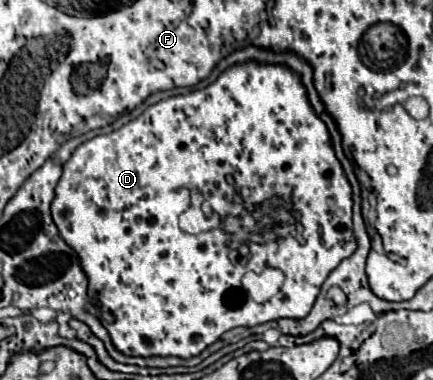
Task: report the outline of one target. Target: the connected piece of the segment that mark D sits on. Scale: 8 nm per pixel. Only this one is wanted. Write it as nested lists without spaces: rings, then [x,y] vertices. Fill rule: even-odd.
[[[247,60],[243,64],[229,66],[207,88],[193,90],[189,94],[181,94],[181,96],[175,96],[175,98],[165,98],[165,100],[149,106],[141,116],[137,116],[129,124],[121,126],[119,130],[95,136],[95,138],[83,142],[81,146],[77,146],[75,152],[71,154],[71,158],[63,166],[63,176],[61,176],[59,184],[57,184],[57,188],[55,188],[55,200],[51,204],[51,216],[53,216],[53,222],[59,228],[61,238],[79,256],[81,268],[83,268],[83,272],[87,276],[87,282],[89,282],[89,292],[87,294],[93,296],[93,292],[95,292],[97,298],[99,298],[99,304],[113,314],[113,324],[105,324],[105,328],[107,328],[107,332],[109,332],[109,336],[113,340],[113,346],[119,352],[123,352],[125,356],[143,356],[143,358],[151,358],[151,356],[195,358],[207,346],[217,342],[223,336],[223,332],[229,332],[233,328],[239,328],[239,326],[251,328],[251,326],[259,326],[259,324],[265,324],[265,322],[271,322],[271,320],[279,320],[279,318],[303,320],[311,312],[311,308],[315,304],[315,298],[319,294],[319,288],[325,282],[325,278],[331,274],[331,270],[335,270],[341,260],[349,258],[357,250],[357,240],[353,236],[353,220],[351,220],[351,216],[353,216],[353,190],[351,190],[351,184],[349,184],[349,180],[347,180],[347,176],[343,172],[341,162],[335,156],[335,150],[333,150],[333,144],[331,144],[331,136],[329,136],[329,130],[327,130],[325,122],[313,112],[313,108],[309,104],[307,90],[303,86],[303,82],[301,82],[301,74],[297,74],[297,72],[293,72],[293,70],[289,70],[287,66],[281,66],[281,64],[263,64],[263,62],[255,62],[255,60]],[[237,186],[239,188],[247,186],[251,190],[251,196],[247,200],[247,208],[249,210],[251,210],[251,206],[249,206],[251,202],[265,202],[269,196],[279,196],[279,198],[291,198],[295,210],[301,214],[301,220],[297,224],[295,234],[291,232],[289,236],[285,236],[287,240],[267,242],[265,244],[265,248],[263,248],[265,254],[267,254],[265,258],[245,260],[241,256],[243,252],[241,252],[239,244],[235,244],[231,240],[231,234],[227,234],[227,228],[225,230],[209,230],[209,232],[193,236],[193,234],[181,232],[179,226],[177,226],[179,214],[183,210],[187,210],[187,206],[189,206],[189,190],[199,188],[207,196],[207,206],[213,208],[215,212],[219,212],[221,216],[227,216],[231,212],[231,192],[229,190],[237,190]],[[263,268],[279,268],[285,274],[285,282],[283,282],[283,286],[281,286],[277,296],[273,296],[271,300],[267,300],[263,304],[257,304],[241,288],[241,278],[243,278],[243,274],[247,270],[259,272]]]

